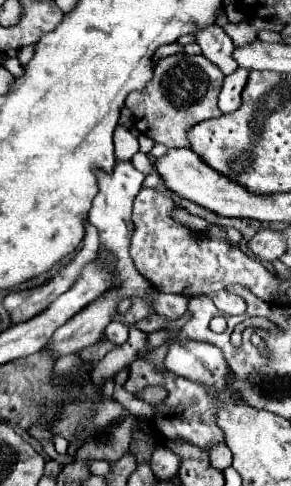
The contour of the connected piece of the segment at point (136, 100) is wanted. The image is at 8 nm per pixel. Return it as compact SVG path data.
M180 52L162 58L154 66L154 78L148 82L144 90L128 94L126 108L130 108L130 112L134 114L138 132L146 134L154 142L162 142L168 148L190 146L186 130L202 120L222 114L218 108L218 94L222 82L222 70L218 70L218 66L214 66L208 58L204 58L202 54L190 56Z

